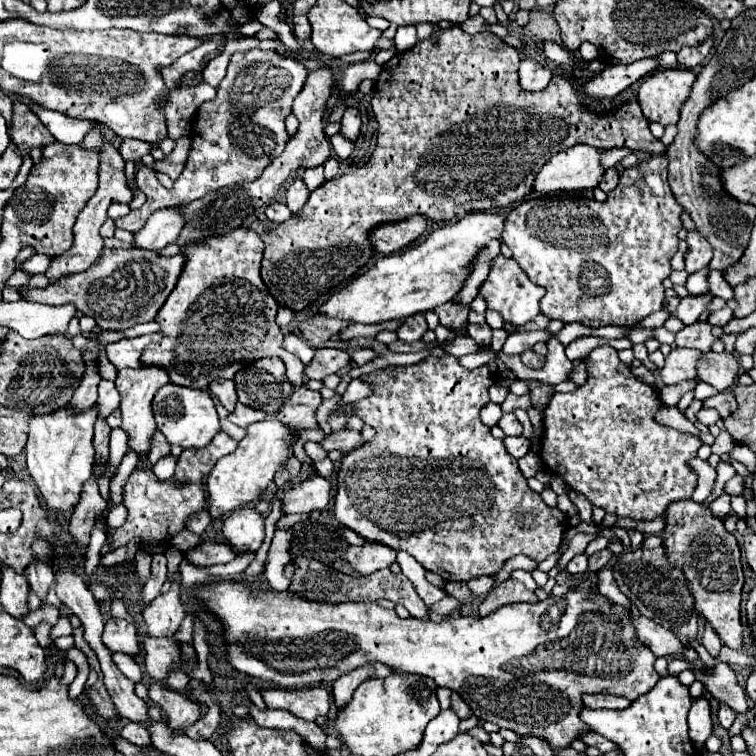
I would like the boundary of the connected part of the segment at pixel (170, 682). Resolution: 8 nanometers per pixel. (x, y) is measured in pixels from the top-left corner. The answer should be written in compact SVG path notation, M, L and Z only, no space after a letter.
M172 673L168 679L166 679L166 685L170 689L176 689L176 691L186 691L188 687L188 675L186 673Z

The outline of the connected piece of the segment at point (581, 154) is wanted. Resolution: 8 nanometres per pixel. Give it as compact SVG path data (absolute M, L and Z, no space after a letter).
M574 145L562 153L556 153L536 173L532 189L542 195L594 189L602 179L602 171L598 149L590 145Z

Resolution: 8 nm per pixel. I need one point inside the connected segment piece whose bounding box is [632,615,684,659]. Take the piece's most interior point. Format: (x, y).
(664, 643)

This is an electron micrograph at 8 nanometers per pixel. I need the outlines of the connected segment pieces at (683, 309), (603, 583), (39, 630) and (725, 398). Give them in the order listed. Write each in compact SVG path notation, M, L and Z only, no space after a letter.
M706 293L706 295L700 295L700 297L694 297L694 295L688 295L684 299L680 299L680 305L676 309L676 315L686 323L686 325L692 325L698 321L698 315L710 305L710 299L714 299L712 293Z
M602 567L602 571L598 571L598 591L600 591L604 597L608 597L610 601L620 603L620 605L626 605L628 609L632 609L630 599L618 589L618 585L614 583L612 571L610 571L608 567Z
M40 623L40 625L36 625L36 627L34 627L34 635L36 635L36 639L38 639L40 647L44 647L44 649L48 649L48 647L52 645L50 629L52 629L52 625L48 625L48 623Z
M722 391L722 393L716 393L714 397L708 397L704 401L704 407L712 407L720 413L720 417L728 417L734 409L736 409L736 399L732 395L732 391Z

